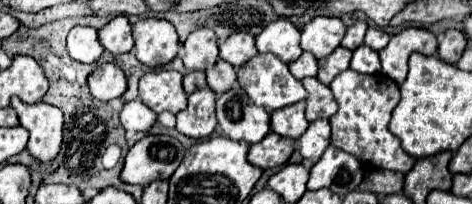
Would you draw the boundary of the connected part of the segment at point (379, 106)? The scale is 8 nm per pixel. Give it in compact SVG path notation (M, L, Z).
M345 70L331 82L331 90L339 104L337 114L329 120L333 130L331 144L337 146L339 150L351 152L355 158L359 158L367 166L407 174L415 158L411 158L401 148L401 142L387 128L391 120L391 112L399 104L399 86L383 74L367 76L355 70Z

